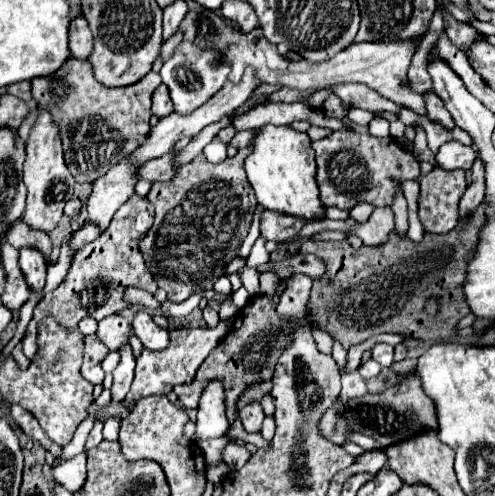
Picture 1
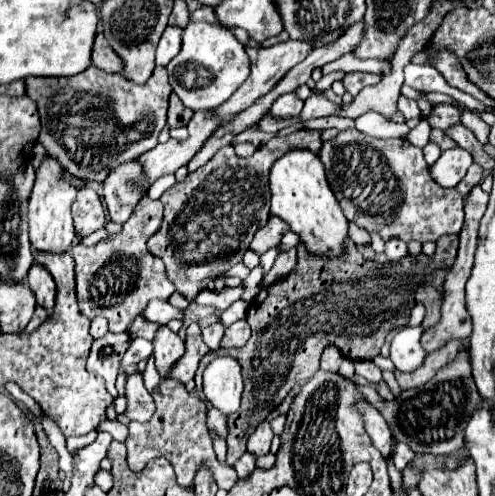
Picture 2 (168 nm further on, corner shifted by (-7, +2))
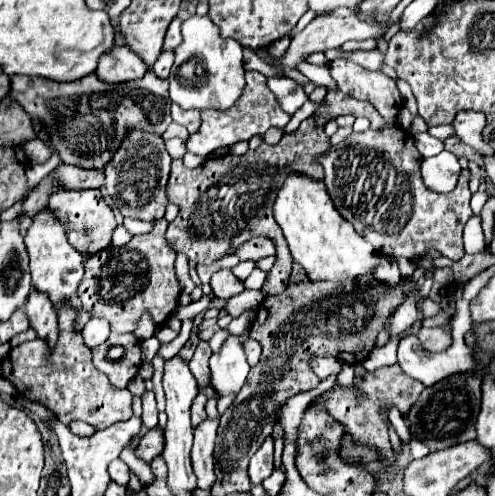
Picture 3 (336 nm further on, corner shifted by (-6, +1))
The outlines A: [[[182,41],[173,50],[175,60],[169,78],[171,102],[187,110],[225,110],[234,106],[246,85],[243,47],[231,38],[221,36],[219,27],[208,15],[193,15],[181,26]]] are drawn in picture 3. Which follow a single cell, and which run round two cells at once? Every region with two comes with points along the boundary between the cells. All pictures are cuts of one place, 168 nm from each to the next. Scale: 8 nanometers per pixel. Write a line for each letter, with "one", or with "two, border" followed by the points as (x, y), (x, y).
A: one

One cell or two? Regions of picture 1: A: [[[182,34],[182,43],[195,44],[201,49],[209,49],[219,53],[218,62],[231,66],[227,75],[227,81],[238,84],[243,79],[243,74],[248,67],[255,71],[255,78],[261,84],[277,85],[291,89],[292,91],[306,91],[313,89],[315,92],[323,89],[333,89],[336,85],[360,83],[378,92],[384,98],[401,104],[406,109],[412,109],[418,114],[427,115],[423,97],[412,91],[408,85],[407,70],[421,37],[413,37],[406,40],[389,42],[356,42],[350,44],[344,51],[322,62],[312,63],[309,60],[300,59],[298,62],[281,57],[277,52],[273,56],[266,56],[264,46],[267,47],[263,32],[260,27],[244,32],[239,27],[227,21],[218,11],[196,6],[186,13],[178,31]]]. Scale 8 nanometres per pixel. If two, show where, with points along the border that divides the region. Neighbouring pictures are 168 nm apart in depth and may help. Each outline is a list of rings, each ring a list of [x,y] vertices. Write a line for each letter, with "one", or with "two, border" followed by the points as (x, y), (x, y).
A: one

